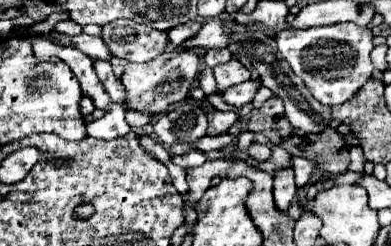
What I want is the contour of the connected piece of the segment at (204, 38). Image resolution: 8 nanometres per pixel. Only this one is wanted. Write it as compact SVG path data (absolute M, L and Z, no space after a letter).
M217 17L217 19L211 19L207 21L201 31L183 43L183 47L187 49L195 49L195 47L207 47L207 49L213 49L213 47L227 47L229 39L227 39L227 29L223 27L223 21Z

